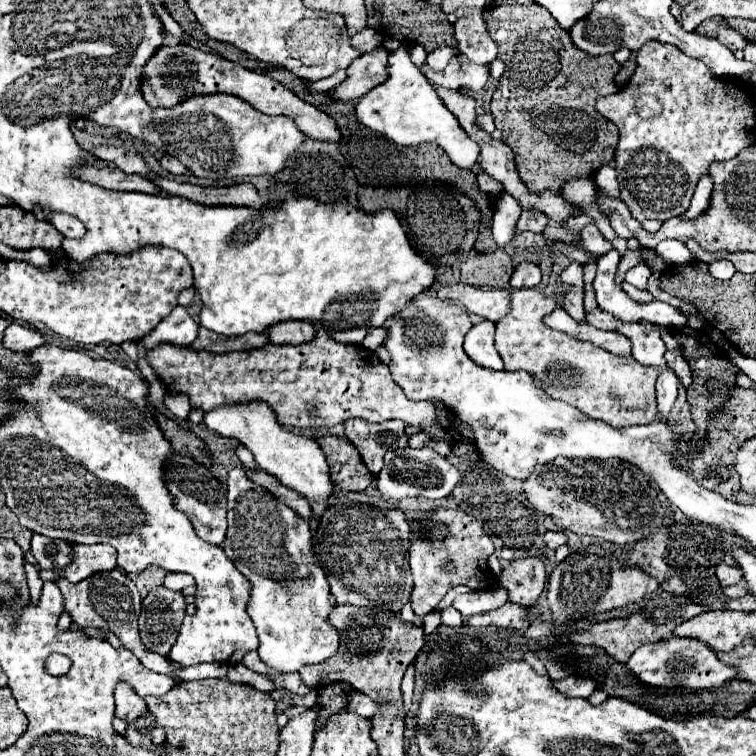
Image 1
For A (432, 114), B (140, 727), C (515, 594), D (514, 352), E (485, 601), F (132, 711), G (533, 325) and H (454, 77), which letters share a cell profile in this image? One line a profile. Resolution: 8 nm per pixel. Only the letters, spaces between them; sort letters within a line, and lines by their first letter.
A
B
C
D G
E
F
H

